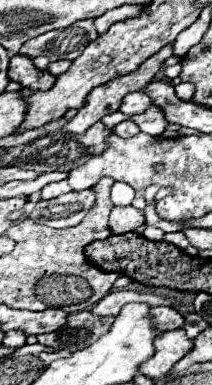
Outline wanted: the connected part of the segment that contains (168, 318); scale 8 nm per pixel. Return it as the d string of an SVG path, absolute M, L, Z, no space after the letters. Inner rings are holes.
M159 306L159 308L151 308L151 322L155 322L155 328L159 332L167 332L167 330L181 328L183 326L183 316L175 308Z

